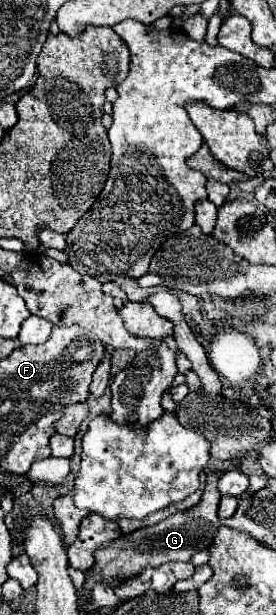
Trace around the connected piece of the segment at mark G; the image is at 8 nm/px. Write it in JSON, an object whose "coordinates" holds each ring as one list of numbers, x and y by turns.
{"coordinates":[[221,471,209,473,207,475,207,485,203,491,203,497,199,501,199,505,175,513,167,519,163,519,161,523,153,525,153,527,143,527,133,531,131,535,121,535,119,539,115,539,113,543,105,545,103,549,95,551,95,567,87,573,87,581,85,581,85,597,91,597,91,587,95,585,95,581,119,581,119,579,127,579,131,575,137,575,137,571,143,571,145,565,163,565,169,561,189,561,191,555,195,551,203,551,211,545,213,533,219,531,221,521,217,517,217,507,219,507,219,499,221,493,217,489,217,481,221,477]]}

